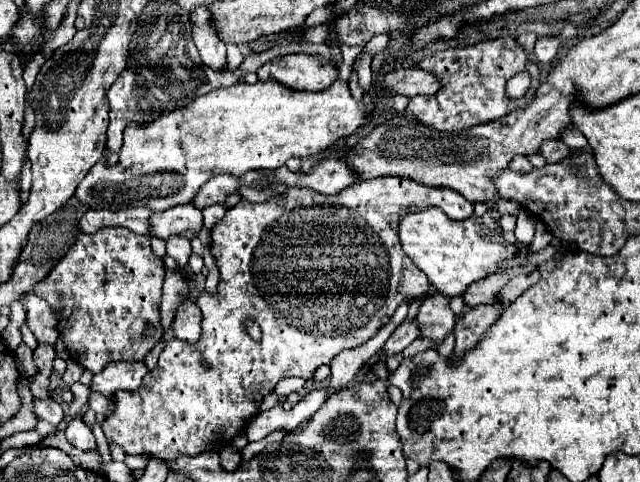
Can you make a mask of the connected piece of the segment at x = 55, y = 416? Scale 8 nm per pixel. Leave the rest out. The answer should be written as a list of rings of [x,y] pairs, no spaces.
[[[41,400],[41,402],[35,402],[35,414],[47,422],[51,422],[53,426],[59,426],[65,412],[63,412],[63,406],[57,402],[57,400]]]

